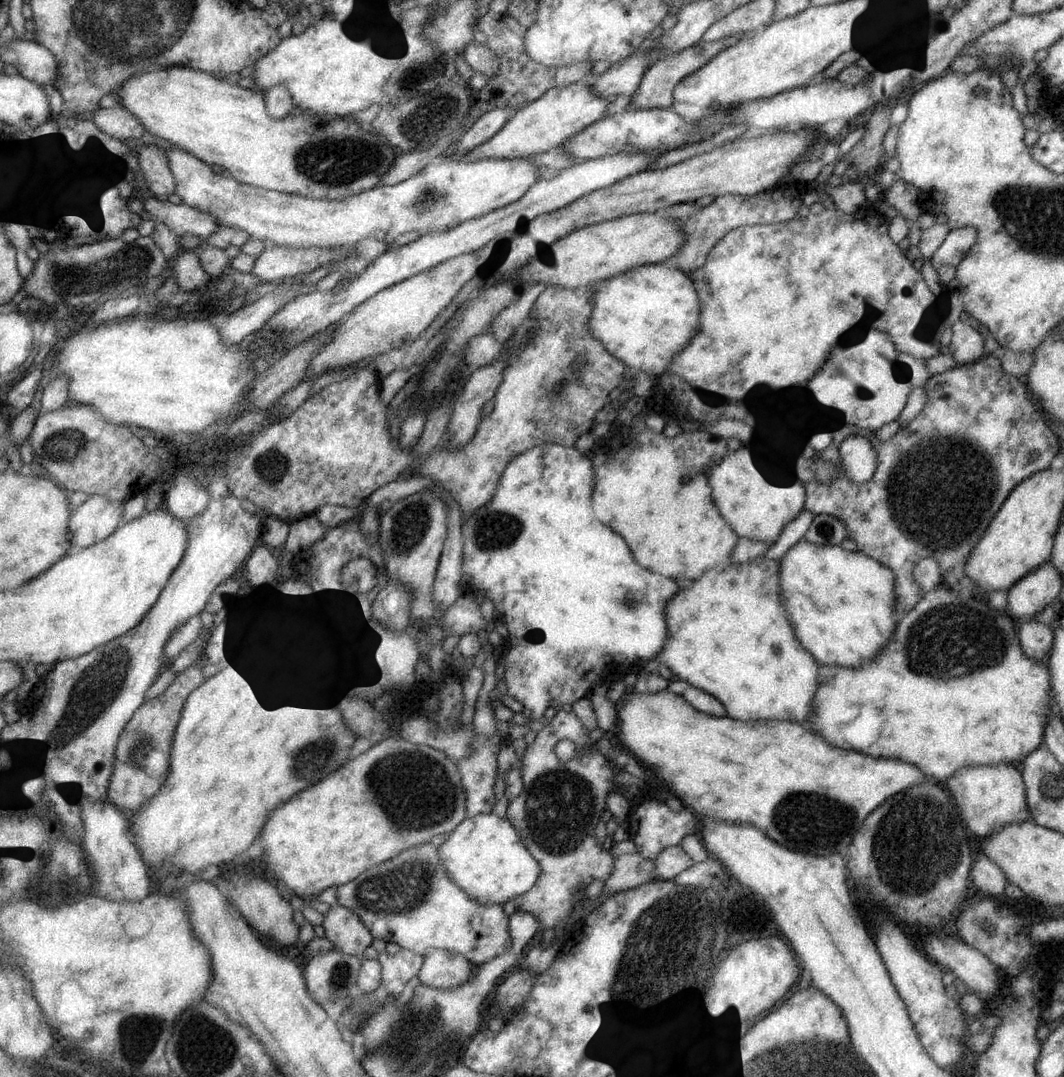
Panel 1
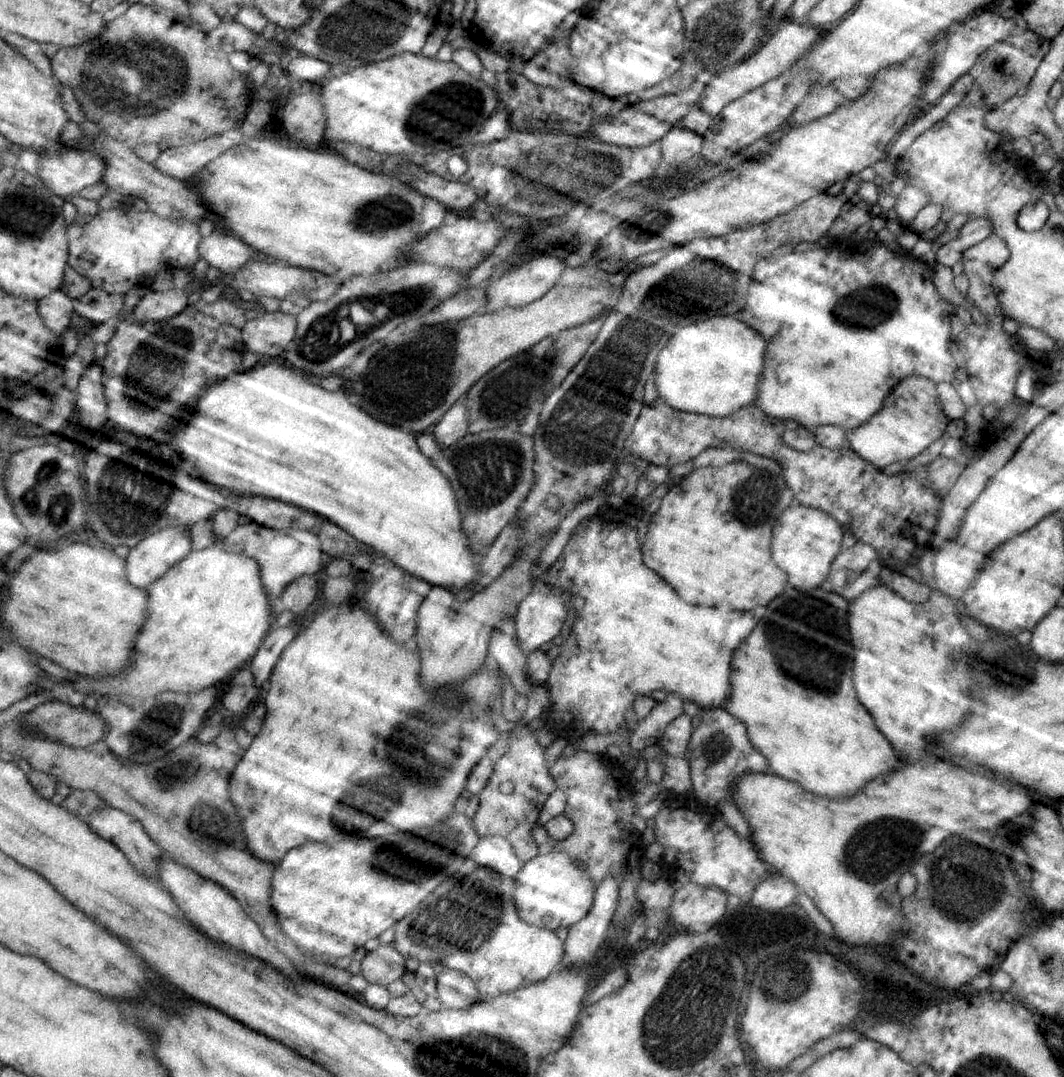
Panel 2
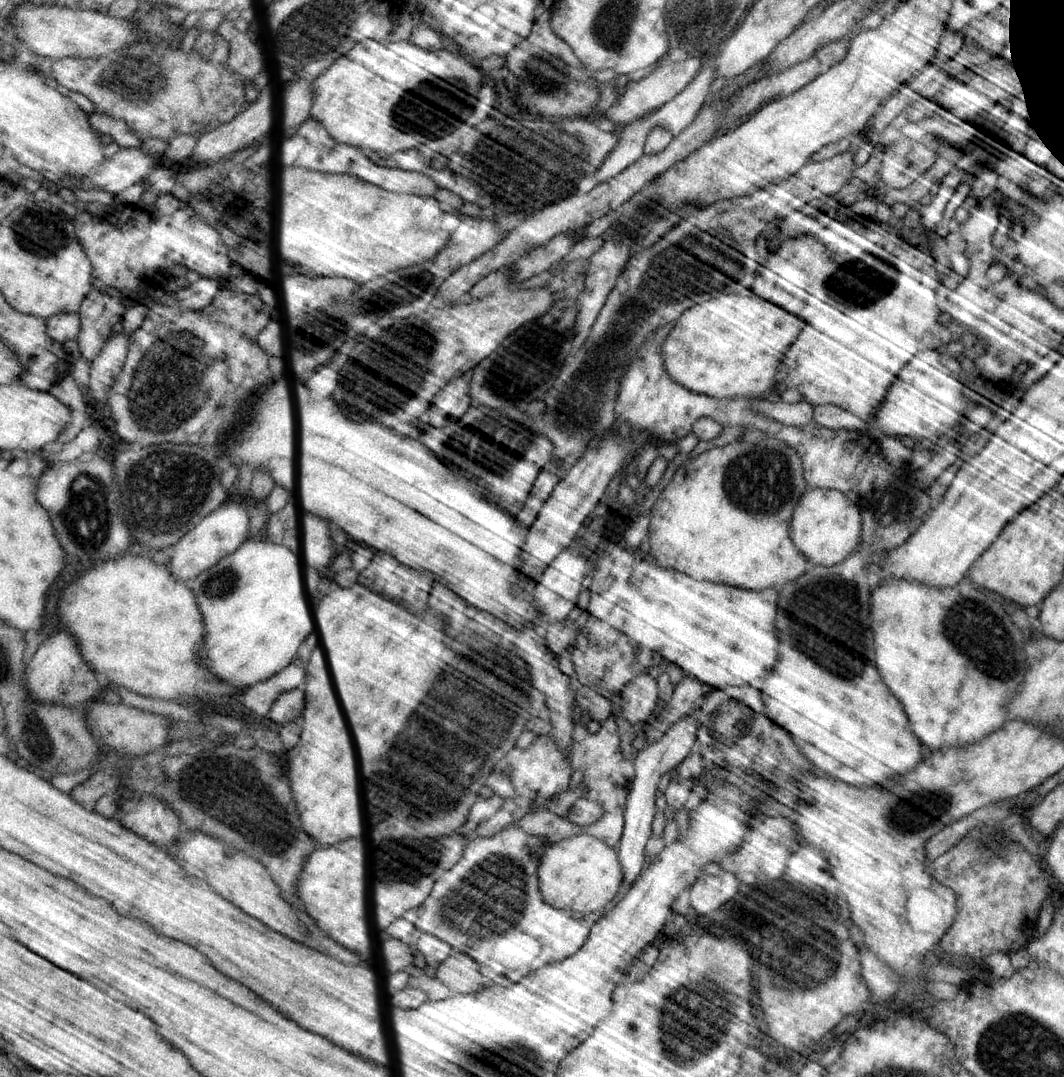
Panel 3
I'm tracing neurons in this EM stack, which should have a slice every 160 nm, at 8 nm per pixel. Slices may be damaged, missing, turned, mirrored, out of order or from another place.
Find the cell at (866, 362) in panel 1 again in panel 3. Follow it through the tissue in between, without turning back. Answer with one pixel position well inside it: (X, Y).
(925, 400)

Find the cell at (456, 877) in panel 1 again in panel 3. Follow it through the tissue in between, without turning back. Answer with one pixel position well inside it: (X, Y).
(580, 874)

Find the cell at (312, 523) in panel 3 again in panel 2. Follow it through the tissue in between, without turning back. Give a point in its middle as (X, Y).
(281, 555)

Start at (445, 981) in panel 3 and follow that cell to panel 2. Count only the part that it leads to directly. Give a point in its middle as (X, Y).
(454, 990)

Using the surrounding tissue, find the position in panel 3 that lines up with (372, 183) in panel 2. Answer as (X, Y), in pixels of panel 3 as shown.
(345, 182)

